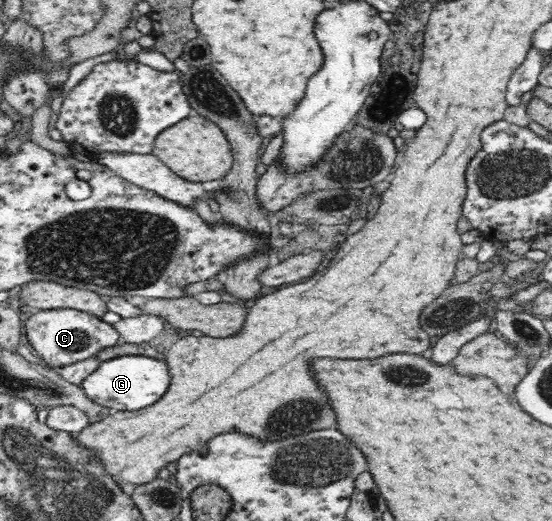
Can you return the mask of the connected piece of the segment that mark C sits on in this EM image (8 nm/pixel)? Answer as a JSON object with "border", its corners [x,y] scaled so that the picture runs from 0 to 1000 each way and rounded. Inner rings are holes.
{"border":[[[130,591],[71,595],[43,618],[43,639],[65,678],[91,702],[114,702],[167,687],[178,674],[221,656],[210,630],[181,607]]]}

